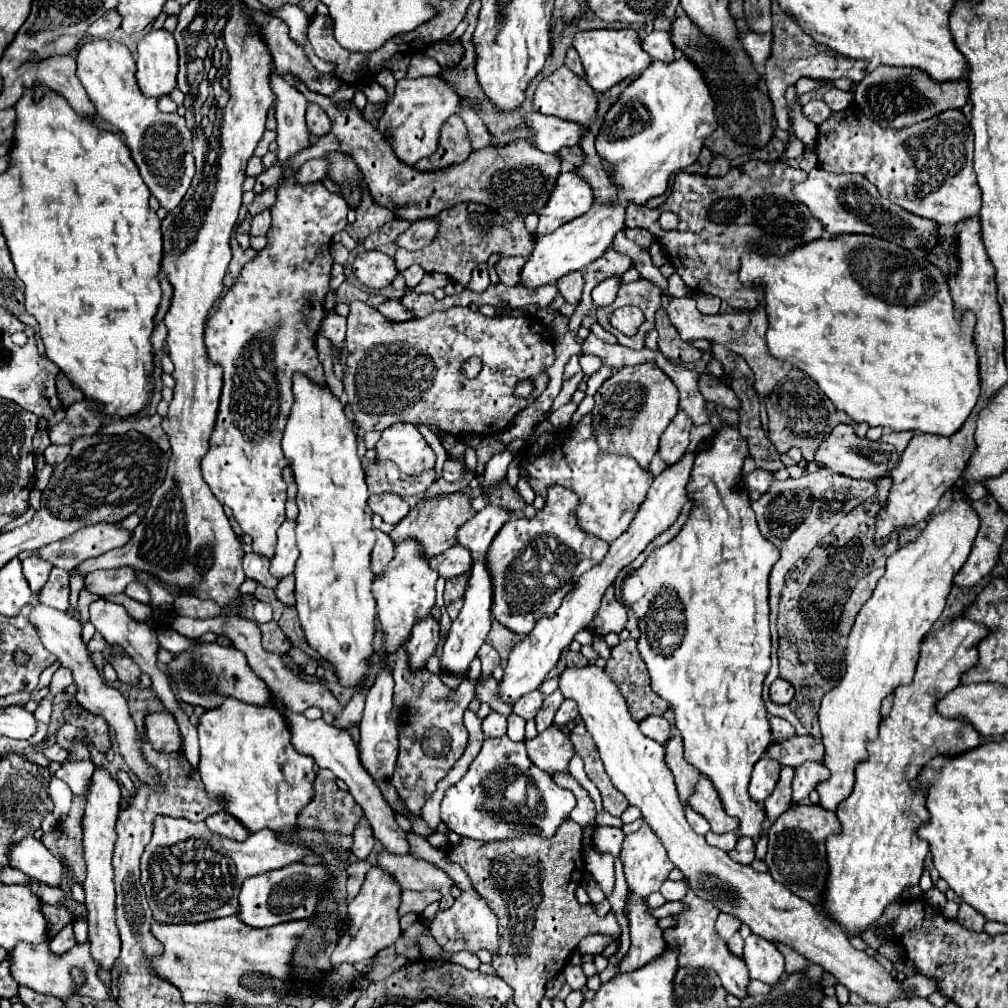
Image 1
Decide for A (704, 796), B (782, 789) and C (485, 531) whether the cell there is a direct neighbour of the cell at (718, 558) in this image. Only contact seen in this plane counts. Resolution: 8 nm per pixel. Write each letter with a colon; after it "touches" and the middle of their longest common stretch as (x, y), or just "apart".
A: touches (721, 801)
B: touches (765, 813)
C: apart

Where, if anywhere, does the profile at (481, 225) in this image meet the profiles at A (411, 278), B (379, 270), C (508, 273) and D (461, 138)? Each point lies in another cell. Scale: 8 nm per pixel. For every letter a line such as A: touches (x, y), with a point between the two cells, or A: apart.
A: touches (415, 264)
B: touches (395, 265)
C: touches (513, 256)
D: apart

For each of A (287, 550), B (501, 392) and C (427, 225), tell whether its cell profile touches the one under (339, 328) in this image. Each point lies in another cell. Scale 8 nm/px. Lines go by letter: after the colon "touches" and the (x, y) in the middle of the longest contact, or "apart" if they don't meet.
A: apart
B: touches (345, 335)
C: apart

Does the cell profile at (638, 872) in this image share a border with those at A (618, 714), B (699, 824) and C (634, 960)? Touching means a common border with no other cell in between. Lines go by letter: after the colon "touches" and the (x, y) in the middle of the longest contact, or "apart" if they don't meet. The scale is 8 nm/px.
A: touches (661, 843)
B: apart
C: touches (636, 893)

